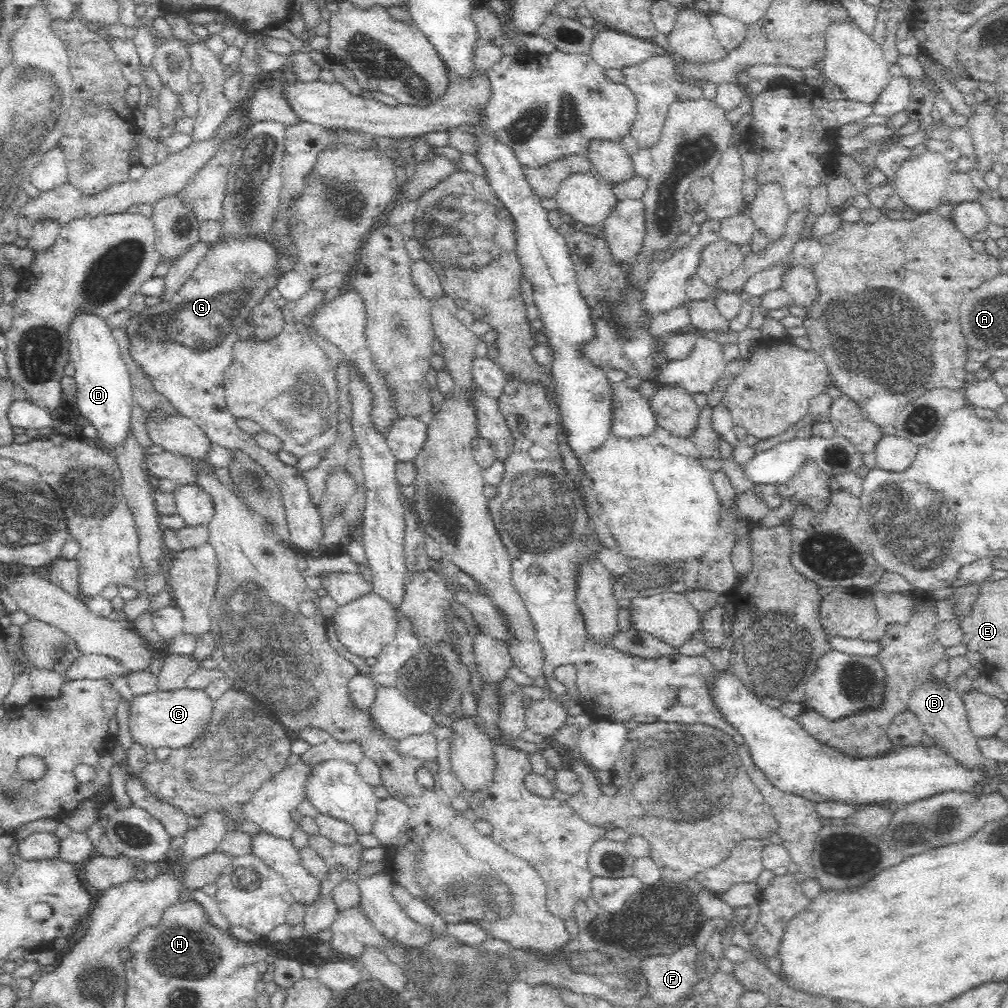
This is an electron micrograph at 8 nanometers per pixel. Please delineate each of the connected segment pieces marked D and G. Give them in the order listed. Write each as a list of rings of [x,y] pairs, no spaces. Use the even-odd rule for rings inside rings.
[[[92,311],[76,312],[68,323],[68,359],[76,368],[73,376],[78,387],[76,406],[80,414],[92,422],[104,444],[103,449],[111,453],[130,429],[130,414],[135,402],[127,365],[119,356],[118,341],[104,320]]]
[[[306,121],[301,124],[288,125],[285,140],[286,150],[279,168],[281,178],[277,196],[279,204],[272,216],[270,232],[263,237],[257,237],[257,234],[246,234],[242,237],[228,237],[228,239],[212,242],[194,269],[192,276],[184,282],[182,288],[178,289],[171,301],[147,306],[140,314],[132,313],[124,326],[132,339],[132,357],[144,366],[156,391],[163,394],[180,415],[192,419],[208,435],[211,442],[222,446],[222,448],[228,448],[228,450],[243,452],[276,483],[285,506],[287,527],[289,528],[288,545],[305,555],[307,552],[324,552],[327,547],[324,543],[324,538],[326,538],[324,521],[320,517],[317,503],[312,501],[306,478],[304,478],[303,472],[294,465],[284,463],[276,453],[268,452],[256,442],[256,438],[238,428],[236,419],[228,412],[223,385],[224,370],[232,362],[232,347],[239,339],[237,332],[240,324],[250,321],[254,308],[262,302],[264,296],[269,294],[270,288],[276,288],[280,276],[284,276],[286,272],[300,269],[297,264],[296,243],[292,240],[291,235],[292,220],[295,214],[292,204],[304,194],[308,176],[316,169],[320,154],[329,149],[336,149],[341,142],[336,131]]]

